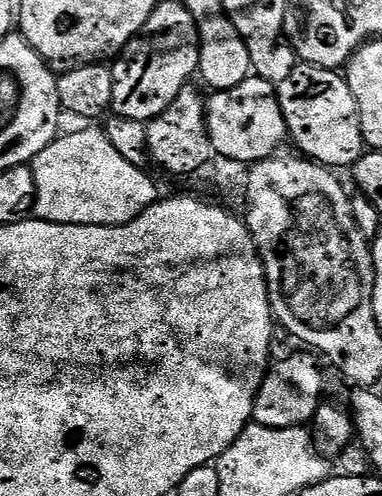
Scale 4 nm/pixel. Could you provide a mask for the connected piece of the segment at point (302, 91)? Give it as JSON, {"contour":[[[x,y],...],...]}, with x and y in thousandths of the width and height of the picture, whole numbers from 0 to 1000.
{"contour":[[[780,127],[762,151],[723,165],[723,173],[730,216],[741,216],[741,240],[757,258],[757,284],[777,290],[806,323],[895,345],[958,308],[929,192],[919,192],[911,161],[885,141]]]}

